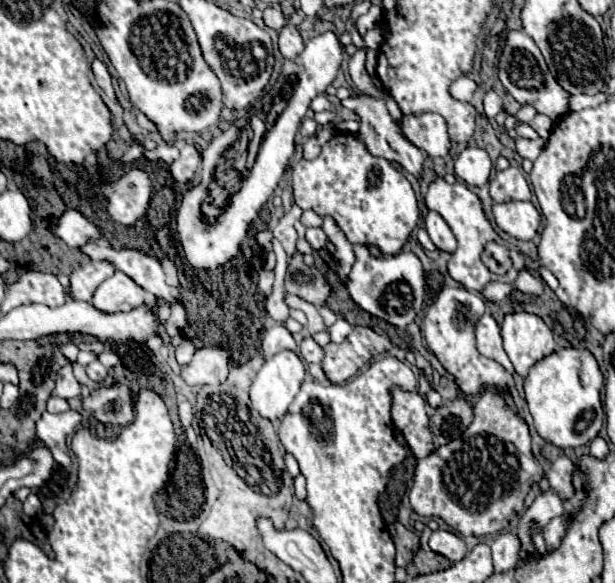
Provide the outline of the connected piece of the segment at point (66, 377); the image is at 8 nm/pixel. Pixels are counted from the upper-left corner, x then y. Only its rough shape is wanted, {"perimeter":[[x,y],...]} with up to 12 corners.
{"perimeter":[[71,363],[59,369],[53,395],[71,399],[81,395]]}

